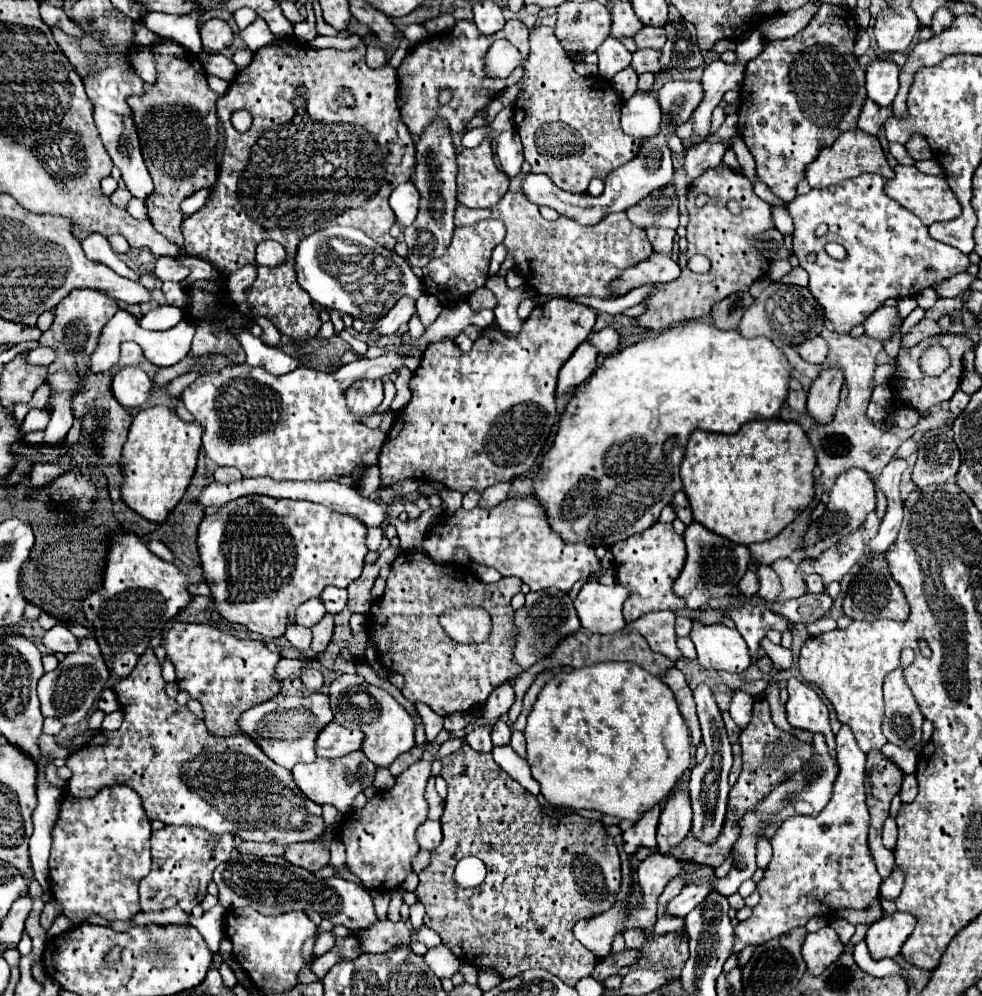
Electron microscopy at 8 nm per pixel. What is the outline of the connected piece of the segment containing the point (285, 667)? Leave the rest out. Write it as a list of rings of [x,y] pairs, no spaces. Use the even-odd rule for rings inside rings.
[[[283,658],[283,660],[277,664],[277,668],[275,668],[275,680],[277,680],[277,682],[283,682],[283,680],[287,680],[287,678],[291,678],[291,676],[297,676],[303,666],[305,666],[305,664],[303,664],[301,660]]]

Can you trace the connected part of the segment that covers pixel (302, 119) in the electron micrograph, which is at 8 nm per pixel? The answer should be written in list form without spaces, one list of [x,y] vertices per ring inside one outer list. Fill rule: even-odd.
[[[283,38],[277,44],[269,44],[269,46],[265,46],[265,48],[255,52],[251,64],[237,74],[237,78],[231,82],[227,94],[223,98],[219,98],[219,102],[217,102],[217,116],[219,116],[221,126],[225,128],[225,138],[227,138],[227,146],[225,146],[225,154],[223,154],[223,164],[221,164],[219,178],[217,178],[217,184],[213,188],[213,194],[211,194],[207,206],[203,210],[187,216],[183,220],[183,224],[181,224],[181,230],[183,230],[183,236],[185,236],[185,250],[187,250],[187,254],[199,254],[203,260],[207,260],[213,266],[221,268],[219,272],[223,274],[223,272],[239,270],[245,264],[255,264],[255,260],[253,260],[255,258],[255,246],[261,240],[277,240],[277,242],[281,242],[281,246],[287,252],[285,262],[279,264],[277,268],[261,268],[261,266],[257,266],[257,280],[253,282],[251,292],[247,292],[247,300],[253,306],[253,312],[259,314],[259,316],[271,318],[271,322],[277,326],[277,330],[281,334],[291,336],[291,338],[311,338],[321,328],[321,320],[317,316],[317,310],[311,306],[309,294],[295,282],[295,270],[291,270],[291,262],[295,262],[295,246],[307,234],[313,234],[315,230],[321,230],[323,226],[335,224],[337,220],[341,220],[341,224],[345,224],[345,226],[355,226],[355,228],[363,230],[369,238],[379,242],[383,248],[391,250],[395,246],[395,242],[397,242],[389,234],[389,228],[395,222],[395,214],[393,214],[393,210],[387,204],[389,202],[389,194],[391,194],[391,190],[395,186],[399,186],[401,182],[407,182],[411,178],[411,174],[415,172],[415,142],[413,142],[411,132],[403,124],[401,114],[399,114],[399,106],[397,106],[397,70],[391,68],[389,64],[385,64],[381,68],[375,68],[375,70],[369,68],[365,64],[365,46],[363,46],[363,42],[359,42],[353,50],[325,48],[325,50],[317,50],[315,52],[315,50],[305,50],[305,46],[301,46],[293,38]],[[239,108],[245,108],[245,110],[249,110],[253,114],[253,126],[251,126],[249,132],[243,132],[243,134],[237,132],[233,128],[231,120],[229,120],[231,114],[235,110],[239,110]]]

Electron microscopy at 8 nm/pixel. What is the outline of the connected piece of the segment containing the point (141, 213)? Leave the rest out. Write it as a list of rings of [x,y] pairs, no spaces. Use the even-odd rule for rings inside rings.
[[[131,198],[129,200],[129,204],[127,204],[127,208],[125,208],[133,218],[147,218],[147,208],[145,208],[145,202],[143,200],[139,200],[139,198]]]

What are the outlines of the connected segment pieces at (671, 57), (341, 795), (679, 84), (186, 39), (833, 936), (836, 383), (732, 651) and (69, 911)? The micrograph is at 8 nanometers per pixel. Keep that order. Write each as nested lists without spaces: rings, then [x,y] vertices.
[[[677,22],[677,24],[667,24],[667,44],[663,48],[661,62],[665,68],[679,68],[679,70],[693,70],[703,66],[703,56],[697,46],[697,34],[695,26],[691,22]]]
[[[357,750],[357,752],[351,752],[337,760],[317,758],[311,764],[297,764],[291,772],[293,772],[295,784],[309,800],[313,800],[317,804],[333,804],[339,812],[345,814],[351,808],[353,798],[373,784],[375,770],[377,768],[371,764],[371,760],[367,756],[363,756],[363,752]]]
[[[669,80],[657,92],[657,100],[663,110],[663,118],[669,118],[679,126],[691,118],[691,112],[703,100],[703,86],[699,82],[687,80]]]
[[[193,10],[187,16],[167,16],[151,12],[145,16],[145,26],[161,38],[173,38],[181,46],[198,54],[202,50],[198,21],[203,10]]]
[[[825,926],[815,934],[807,934],[803,944],[803,960],[813,976],[819,976],[841,954],[843,954],[843,944],[831,926]]]
[[[839,368],[823,370],[811,384],[807,396],[807,410],[817,424],[827,424],[833,418],[833,412],[839,404],[839,390],[843,386],[843,372]]]
[[[695,626],[691,640],[697,648],[697,662],[707,670],[743,672],[751,664],[749,648],[735,628]]]
[[[105,786],[93,798],[75,798],[65,794],[59,808],[59,818],[51,830],[51,892],[53,898],[63,906],[63,914],[75,922],[99,914],[107,922],[129,920],[139,912],[137,888],[143,876],[151,870],[151,822],[141,808],[141,798],[129,786]]]

